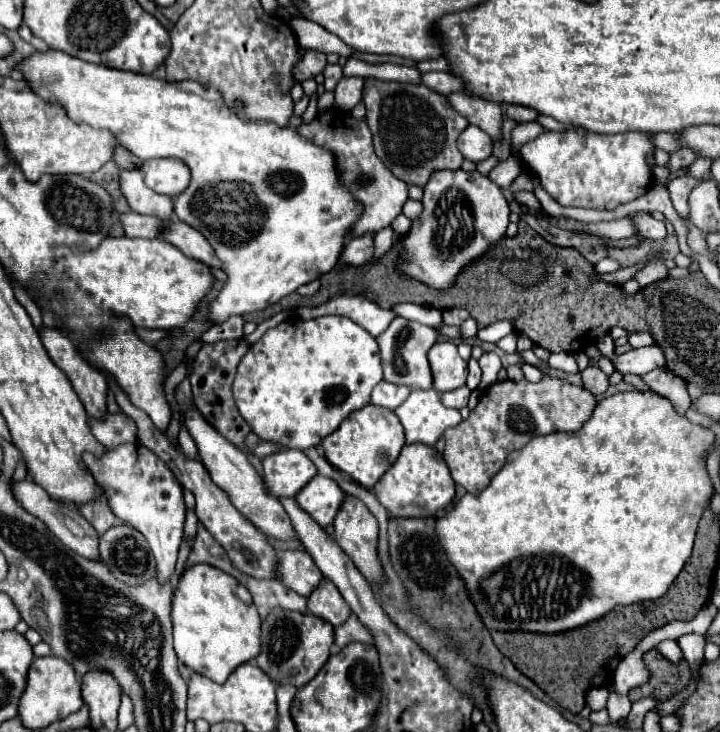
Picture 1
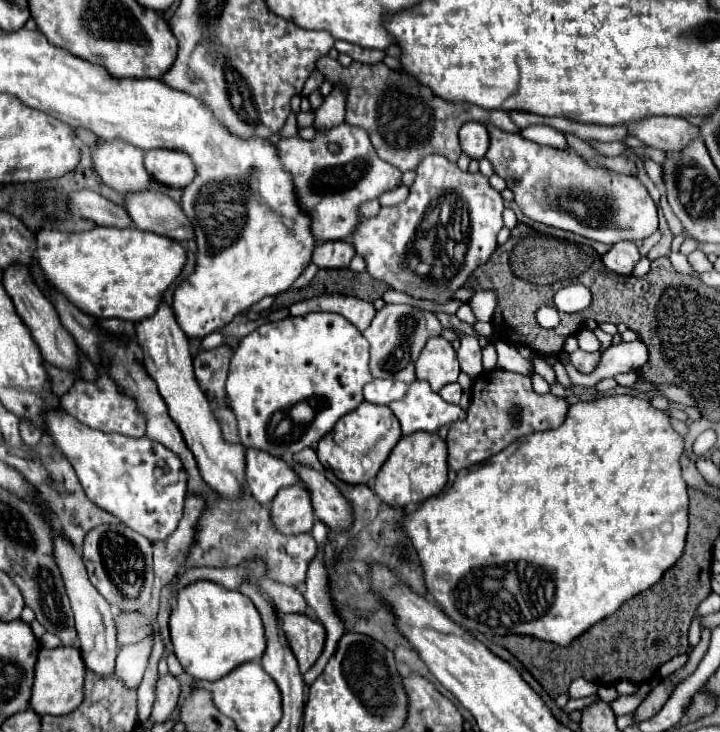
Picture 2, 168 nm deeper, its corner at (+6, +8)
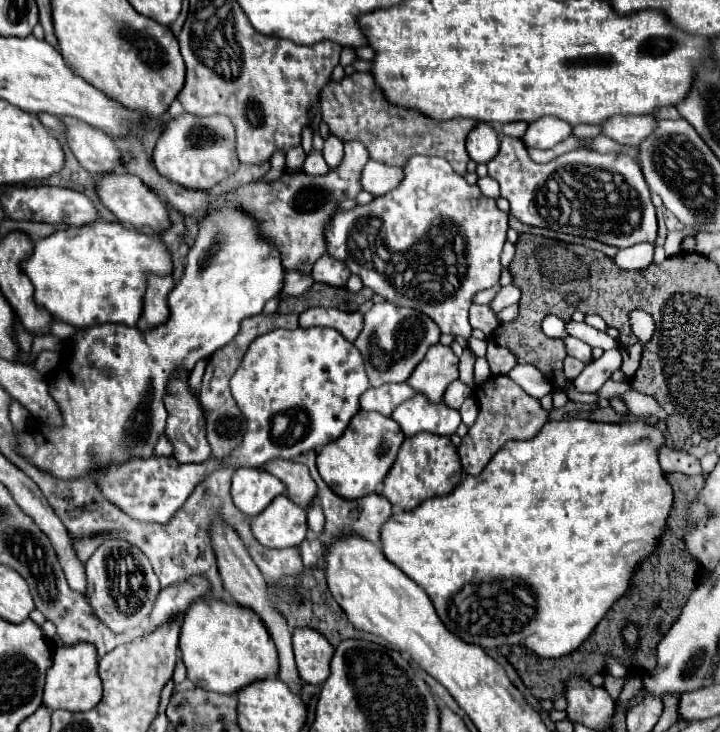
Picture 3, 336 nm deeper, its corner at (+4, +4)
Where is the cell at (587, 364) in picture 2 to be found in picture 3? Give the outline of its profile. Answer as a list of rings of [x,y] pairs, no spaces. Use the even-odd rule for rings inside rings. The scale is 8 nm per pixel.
[[[569,336],[569,338],[565,338],[565,348],[567,348],[567,354],[573,356],[573,358],[577,358],[577,360],[581,360],[585,364],[593,362],[593,354],[591,354],[591,346],[589,344]]]

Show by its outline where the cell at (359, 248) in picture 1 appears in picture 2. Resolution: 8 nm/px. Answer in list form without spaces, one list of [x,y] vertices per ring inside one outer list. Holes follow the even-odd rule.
[[[343,240],[323,242],[313,250],[313,264],[319,268],[347,268],[351,258],[355,256],[353,246]]]

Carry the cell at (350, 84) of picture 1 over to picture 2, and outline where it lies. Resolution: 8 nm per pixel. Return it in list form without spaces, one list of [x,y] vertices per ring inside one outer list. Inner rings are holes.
[[[337,88],[325,98],[321,108],[315,112],[313,128],[317,132],[327,132],[333,126],[343,124],[343,118],[345,118],[345,96],[341,94],[341,88]]]

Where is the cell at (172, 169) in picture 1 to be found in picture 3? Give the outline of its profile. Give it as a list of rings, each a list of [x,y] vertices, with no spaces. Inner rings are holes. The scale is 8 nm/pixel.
[[[179,114],[159,136],[153,150],[153,164],[167,180],[191,188],[213,188],[217,182],[233,174],[239,166],[233,146],[233,126],[227,118],[197,118],[193,114]]]

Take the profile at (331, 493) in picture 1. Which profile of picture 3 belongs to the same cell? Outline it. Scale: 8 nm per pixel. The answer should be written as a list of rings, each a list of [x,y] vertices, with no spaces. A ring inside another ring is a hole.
[[[277,496],[251,520],[253,536],[267,548],[293,548],[305,540],[307,512],[287,496]]]

